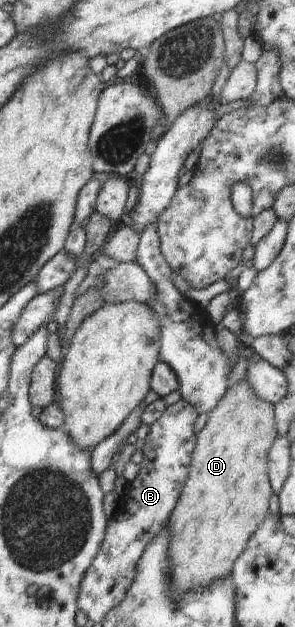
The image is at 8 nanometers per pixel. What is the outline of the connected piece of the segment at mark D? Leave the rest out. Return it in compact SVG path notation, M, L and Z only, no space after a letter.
M247 379L228 388L219 404L209 412L206 425L196 434L187 480L168 520L172 530L168 557L172 562L171 584L176 599L184 592L205 588L230 575L249 537L265 520L273 493L268 477L268 452L278 436L274 405L263 400Z

